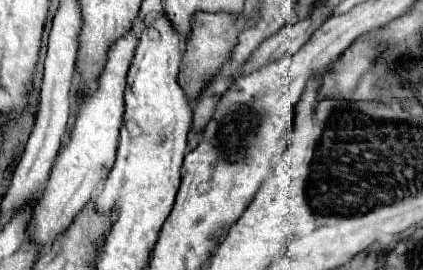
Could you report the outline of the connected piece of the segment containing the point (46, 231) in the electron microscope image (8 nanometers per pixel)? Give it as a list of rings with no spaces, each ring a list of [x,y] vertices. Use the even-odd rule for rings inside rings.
[[[136,18],[130,32],[118,38],[110,50],[106,52],[106,62],[96,78],[98,88],[88,92],[84,80],[76,86],[76,100],[74,100],[74,118],[68,128],[68,136],[58,152],[56,164],[52,168],[50,180],[42,192],[42,196],[32,204],[32,220],[28,224],[28,238],[42,250],[50,248],[52,242],[68,230],[74,218],[80,214],[82,206],[94,198],[100,188],[100,182],[112,170],[118,150],[120,126],[124,116],[124,92],[126,92],[126,76],[130,68],[130,60],[134,58],[136,44],[140,40],[140,32],[144,30],[142,18]]]

